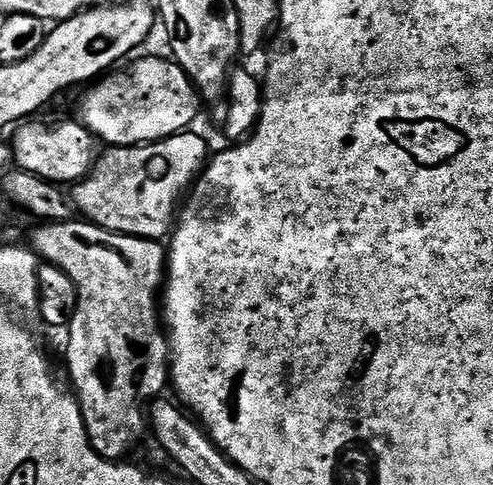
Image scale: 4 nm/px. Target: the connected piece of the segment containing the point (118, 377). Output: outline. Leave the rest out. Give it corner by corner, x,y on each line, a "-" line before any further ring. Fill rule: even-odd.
64,219
62,221
43,221
38,224
39,228
31,235
29,240
40,260
57,265
69,277
73,277
73,285
77,285
79,290
79,300
77,301
77,313
73,317
69,328
71,334
71,344
67,347
67,371
71,374
71,383
77,402
83,409
83,420
89,441
93,449
102,459
112,461
123,461
128,457
127,454
138,445
149,431
149,415
145,408
149,401
162,396
163,391
169,387
169,344
167,342
167,332
161,322
161,288
165,283
165,272
167,270
168,252
162,242
154,239
139,239
136,235
119,235
115,231
106,231
104,227
98,227
96,223
90,221
76,221
75,219

